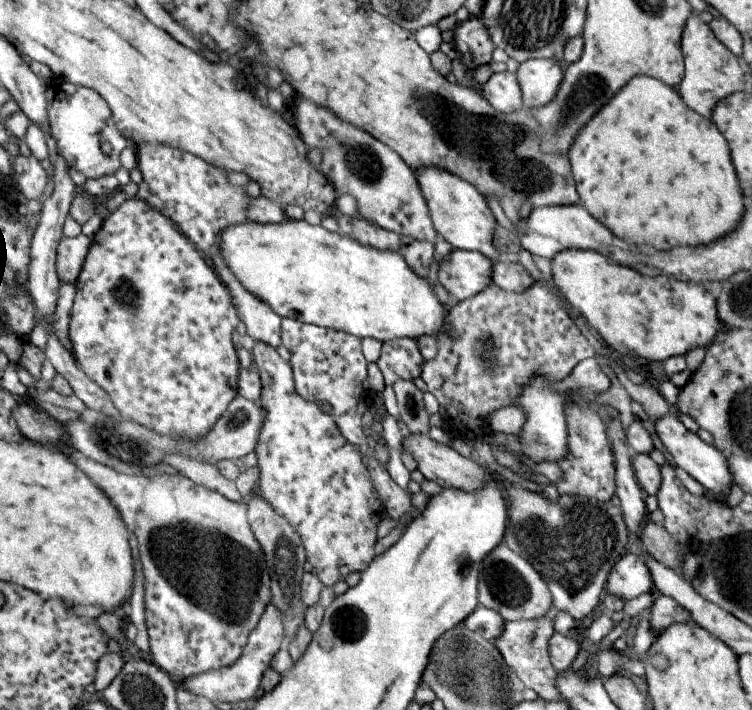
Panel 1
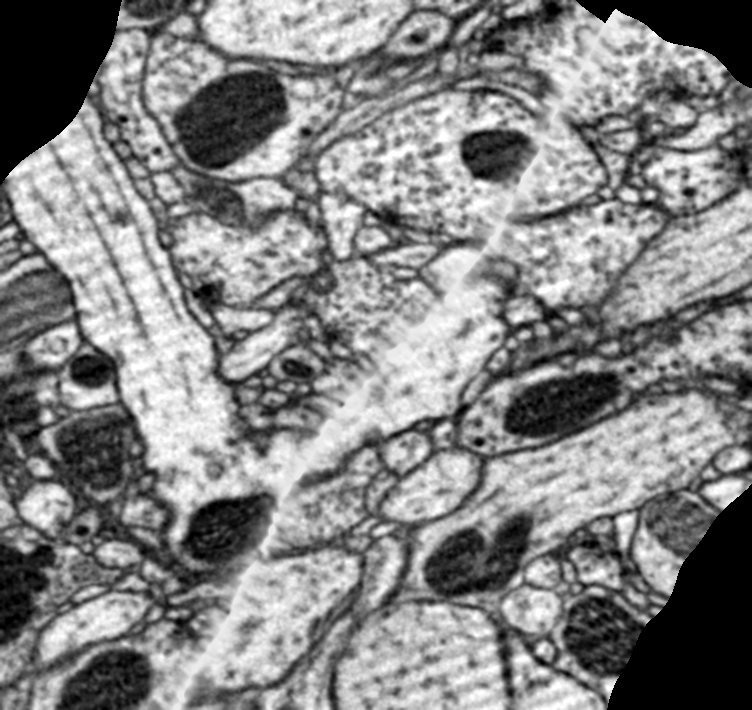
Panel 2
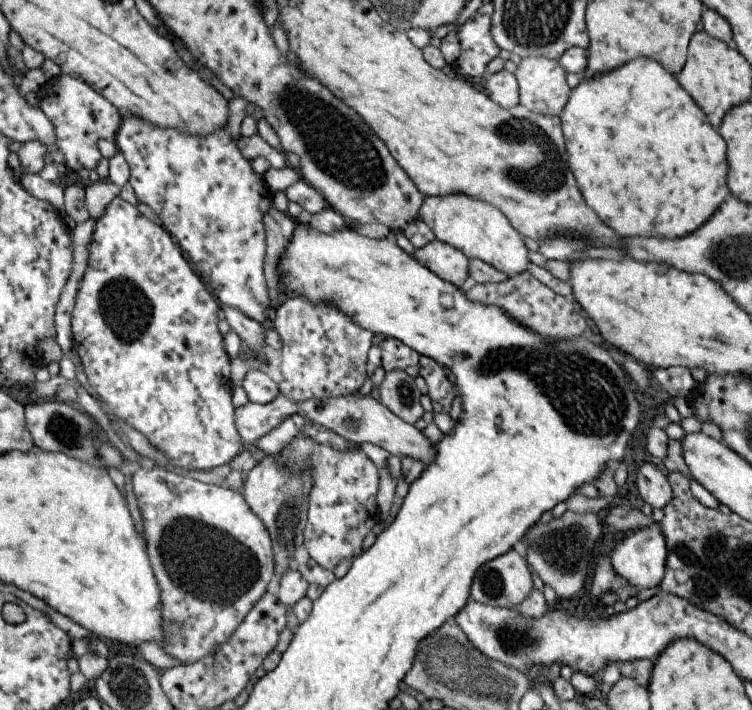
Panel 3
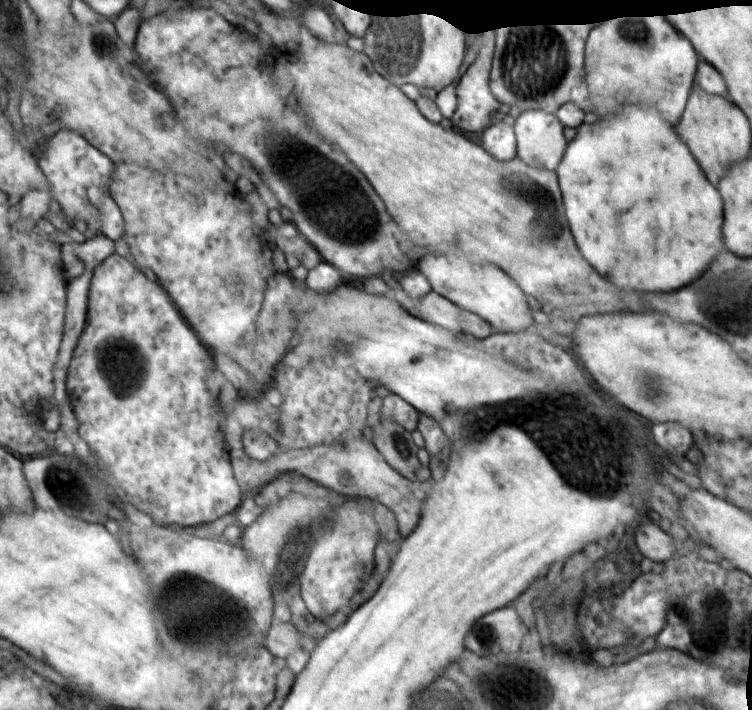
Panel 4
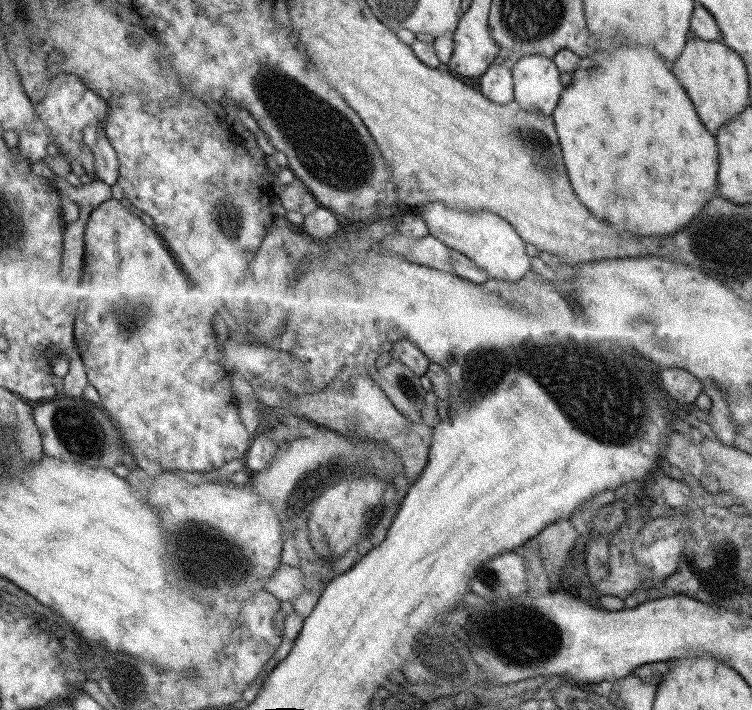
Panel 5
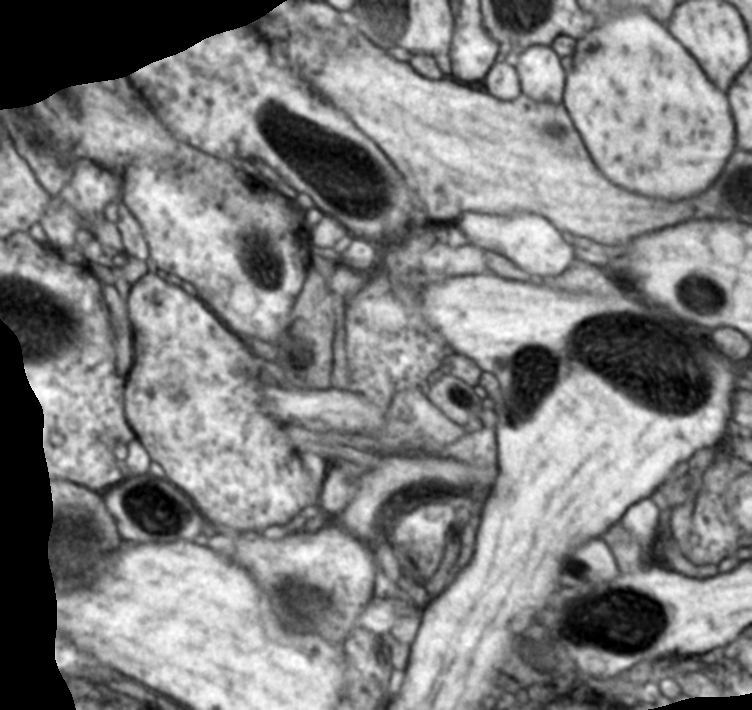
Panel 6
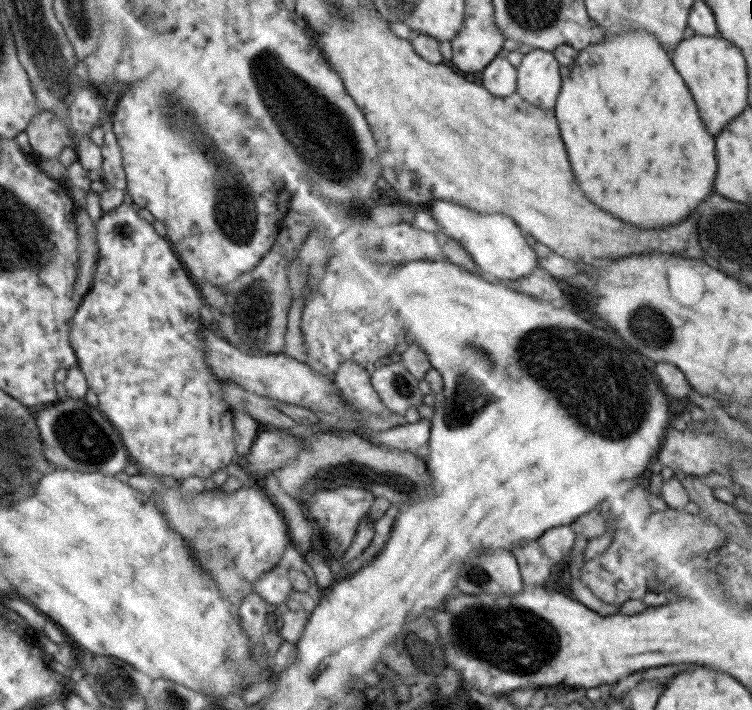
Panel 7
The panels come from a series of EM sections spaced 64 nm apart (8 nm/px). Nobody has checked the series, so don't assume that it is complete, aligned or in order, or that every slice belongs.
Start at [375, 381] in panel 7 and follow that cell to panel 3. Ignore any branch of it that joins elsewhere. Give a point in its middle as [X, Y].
[398, 393]

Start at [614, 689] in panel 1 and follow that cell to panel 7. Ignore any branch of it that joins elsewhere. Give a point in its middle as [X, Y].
[645, 697]

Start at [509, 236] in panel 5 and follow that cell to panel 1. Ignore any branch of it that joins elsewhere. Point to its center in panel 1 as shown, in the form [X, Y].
[459, 213]

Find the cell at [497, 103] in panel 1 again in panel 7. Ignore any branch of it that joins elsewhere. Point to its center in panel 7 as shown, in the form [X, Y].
[499, 77]

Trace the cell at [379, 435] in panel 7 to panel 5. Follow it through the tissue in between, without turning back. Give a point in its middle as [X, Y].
[412, 449]

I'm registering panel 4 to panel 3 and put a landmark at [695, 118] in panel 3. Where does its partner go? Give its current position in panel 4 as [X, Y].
[692, 172]

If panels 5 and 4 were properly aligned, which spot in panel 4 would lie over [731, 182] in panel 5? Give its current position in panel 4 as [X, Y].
[734, 236]

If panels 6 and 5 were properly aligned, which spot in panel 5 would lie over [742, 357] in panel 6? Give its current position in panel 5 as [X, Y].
[689, 401]

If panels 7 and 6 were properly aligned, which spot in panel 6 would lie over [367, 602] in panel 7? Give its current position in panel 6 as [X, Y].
[467, 613]

